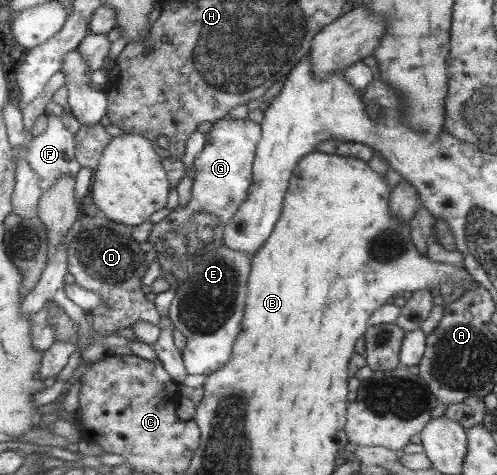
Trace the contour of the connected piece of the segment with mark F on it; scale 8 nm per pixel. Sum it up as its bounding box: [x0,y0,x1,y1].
[26,112,80,193]

